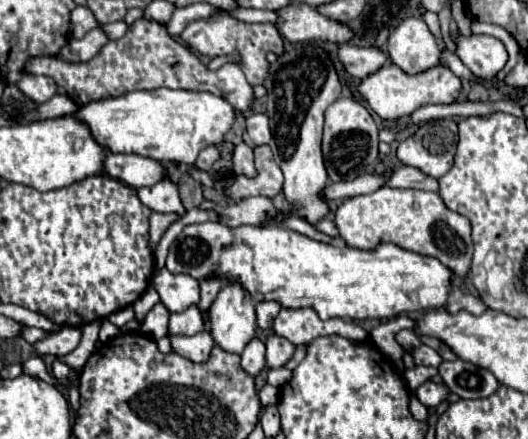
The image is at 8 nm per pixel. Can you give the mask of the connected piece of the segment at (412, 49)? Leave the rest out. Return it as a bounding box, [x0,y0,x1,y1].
[388,17,440,75]

